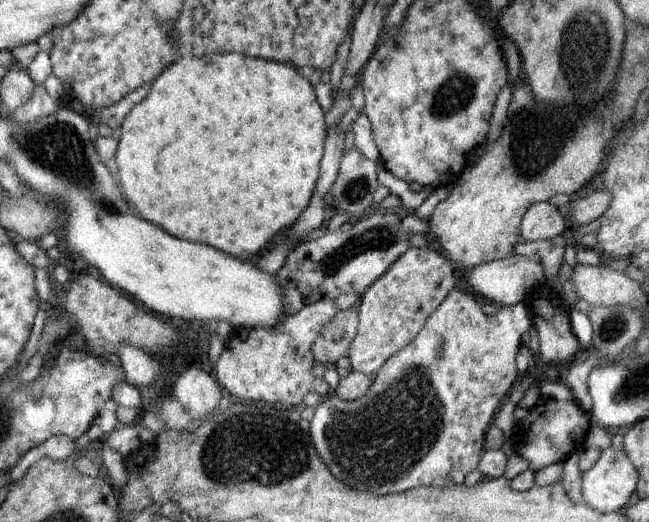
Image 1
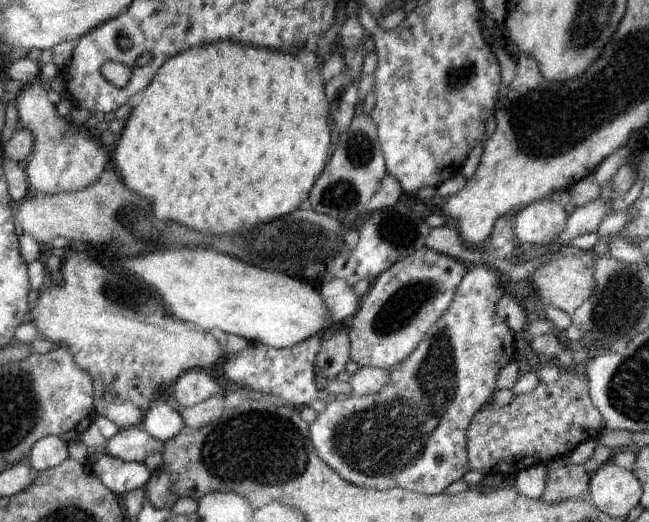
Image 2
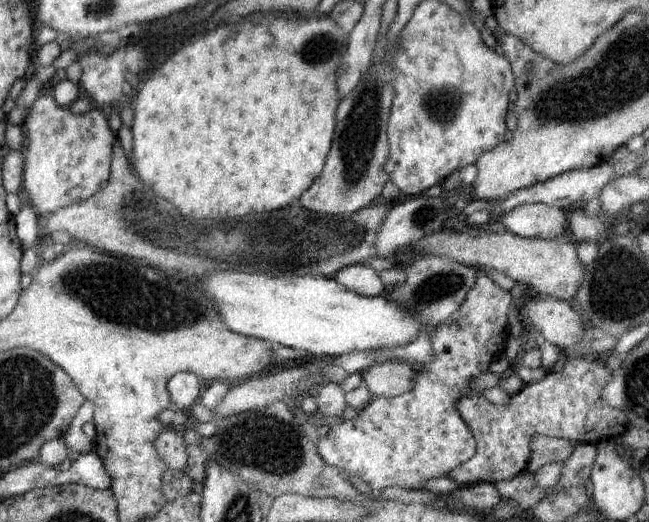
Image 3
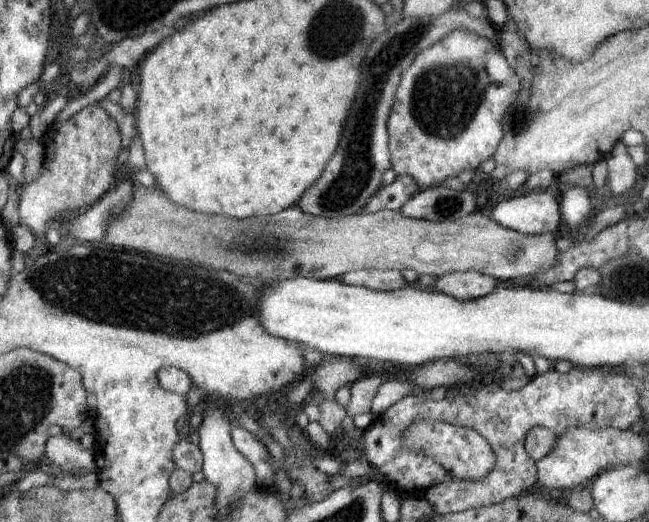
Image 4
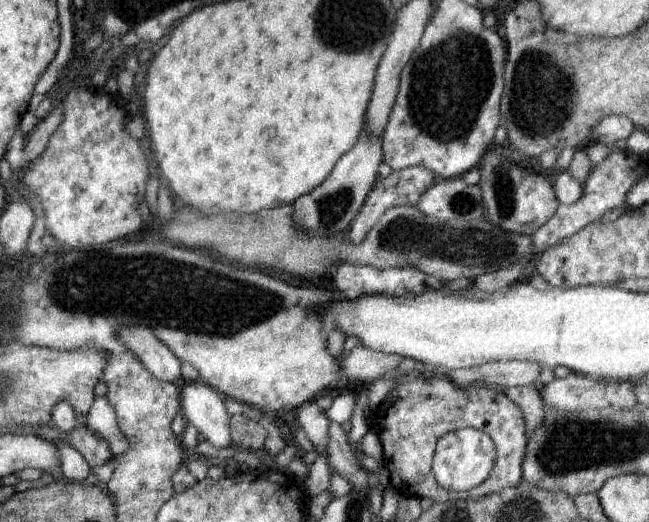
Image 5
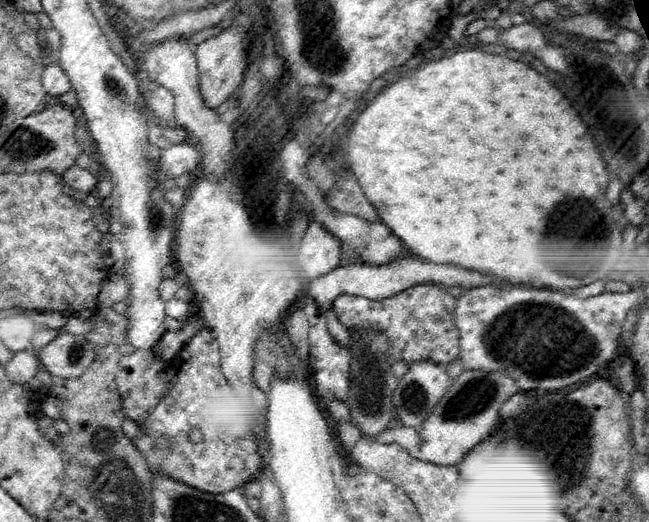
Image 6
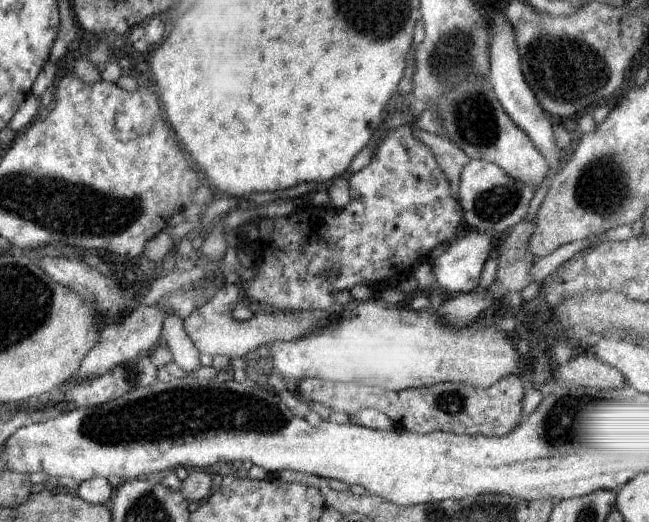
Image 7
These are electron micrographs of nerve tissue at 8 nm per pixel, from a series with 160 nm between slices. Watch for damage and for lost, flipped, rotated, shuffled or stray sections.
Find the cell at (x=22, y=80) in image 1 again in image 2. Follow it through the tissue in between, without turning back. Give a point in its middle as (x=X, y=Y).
(x=64, y=159)

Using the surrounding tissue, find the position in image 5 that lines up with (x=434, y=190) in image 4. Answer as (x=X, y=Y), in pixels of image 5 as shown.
(x=434, y=190)

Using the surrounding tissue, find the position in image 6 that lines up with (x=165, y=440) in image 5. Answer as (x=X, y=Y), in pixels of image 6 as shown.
(x=113, y=149)

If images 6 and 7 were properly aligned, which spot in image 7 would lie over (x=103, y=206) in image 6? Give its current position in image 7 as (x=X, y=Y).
(x=219, y=463)

